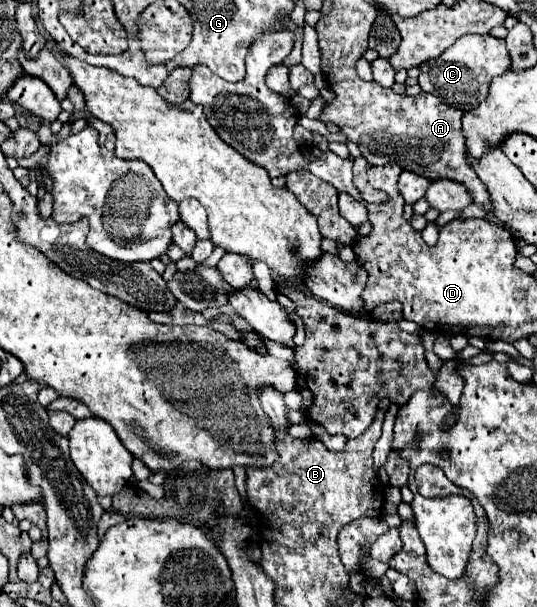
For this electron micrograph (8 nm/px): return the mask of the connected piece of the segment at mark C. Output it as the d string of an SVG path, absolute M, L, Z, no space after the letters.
M463 35L437 59L421 63L419 65L421 75L417 77L417 81L423 93L431 93L455 109L471 111L487 97L491 79L495 75L505 73L507 69L509 57L503 39L495 39L491 35Z

